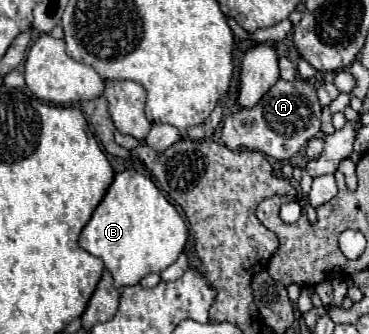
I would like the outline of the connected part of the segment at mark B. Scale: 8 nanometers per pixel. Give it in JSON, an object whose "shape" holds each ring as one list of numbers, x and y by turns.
{"shape":[[134,169,114,175,102,201,94,209,90,221,82,229,80,247,104,261,112,273,114,285,136,285,148,273,162,273,182,253,188,239,188,229,180,213,168,203,152,179]]}

